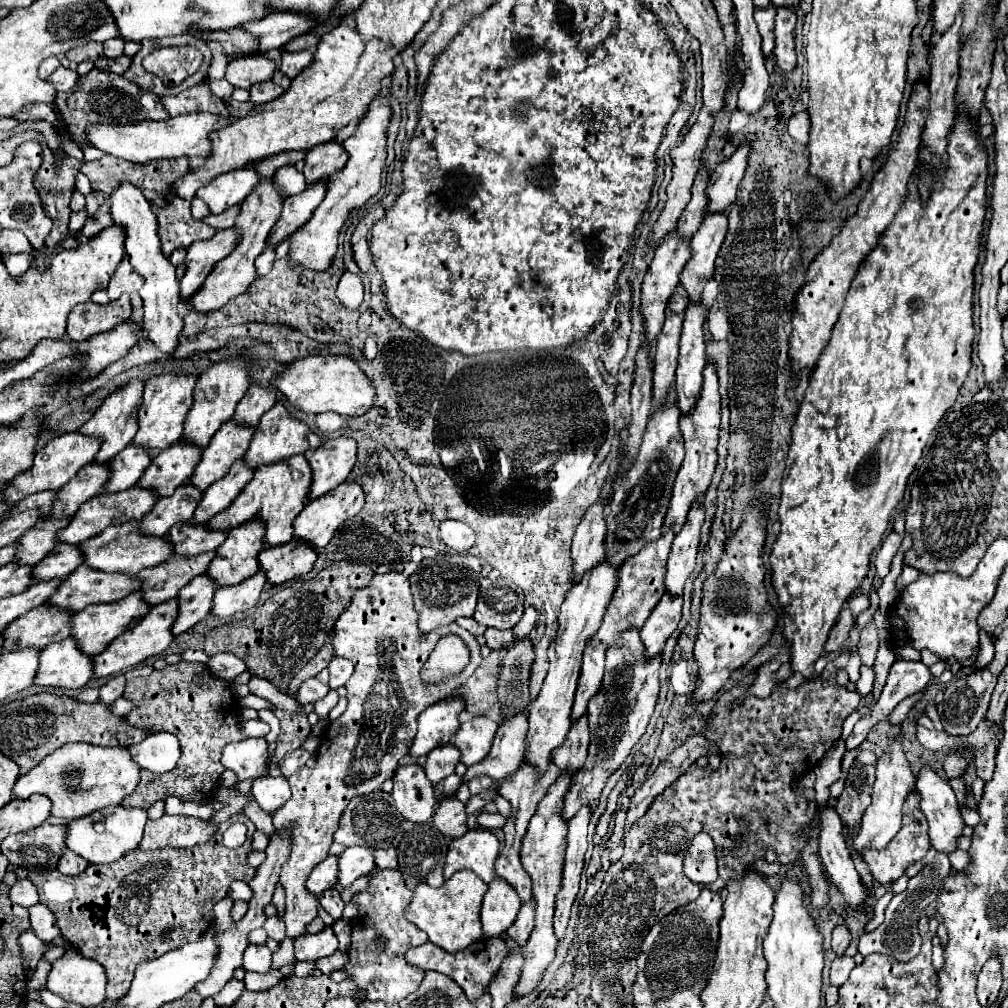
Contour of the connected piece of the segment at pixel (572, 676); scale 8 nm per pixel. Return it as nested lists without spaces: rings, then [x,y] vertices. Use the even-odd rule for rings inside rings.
[[[600,563],[596,571],[588,571],[576,587],[570,589],[568,597],[562,603],[560,615],[558,615],[558,635],[550,643],[548,657],[550,657],[550,669],[544,679],[540,695],[530,703],[528,707],[528,735],[526,735],[526,751],[524,751],[524,761],[536,769],[538,775],[544,775],[548,769],[548,761],[552,757],[552,751],[560,747],[566,739],[566,733],[572,725],[570,721],[570,711],[572,711],[572,699],[576,693],[578,677],[580,677],[580,667],[582,667],[582,653],[586,643],[594,637],[598,631],[604,611],[608,607],[608,599],[612,597],[612,591],[616,589],[616,575],[618,571],[612,571],[608,563]]]

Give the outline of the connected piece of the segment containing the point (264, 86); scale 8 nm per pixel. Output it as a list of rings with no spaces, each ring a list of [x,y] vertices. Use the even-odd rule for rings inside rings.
[[[264,81],[264,83],[256,83],[250,87],[248,101],[252,105],[264,105],[264,103],[280,97],[282,93],[284,93],[284,89],[280,89],[274,81]]]

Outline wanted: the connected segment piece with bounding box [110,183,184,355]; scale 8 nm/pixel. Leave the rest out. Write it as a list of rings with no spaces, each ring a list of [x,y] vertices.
[[[120,183],[116,191],[110,195],[110,215],[114,223],[126,229],[126,253],[130,257],[132,267],[138,275],[144,277],[144,285],[140,289],[140,297],[144,299],[144,331],[146,337],[166,355],[174,355],[178,347],[180,333],[184,329],[184,319],[180,315],[180,283],[176,279],[176,269],[164,253],[160,253],[160,237],[158,237],[158,221],[152,213],[150,201],[144,193],[132,183]]]

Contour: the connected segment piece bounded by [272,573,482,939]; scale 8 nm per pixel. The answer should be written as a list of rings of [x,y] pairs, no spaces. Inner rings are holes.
[[[402,573],[374,575],[366,587],[354,593],[350,607],[334,625],[332,647],[336,657],[354,663],[354,673],[346,683],[348,709],[336,721],[330,721],[316,751],[316,765],[312,769],[302,767],[288,777],[292,797],[276,811],[276,817],[272,817],[276,829],[292,827],[292,853],[280,873],[280,883],[286,889],[286,911],[282,919],[290,939],[308,933],[308,923],[318,915],[318,899],[306,891],[304,883],[310,871],[328,857],[338,819],[350,799],[380,789],[382,783],[394,775],[398,761],[408,753],[416,735],[418,715],[426,707],[456,695],[458,687],[466,683],[482,661],[476,637],[456,623],[420,635],[410,583]],[[444,635],[458,635],[466,643],[470,663],[454,677],[440,683],[424,683],[420,679],[420,669]]]

